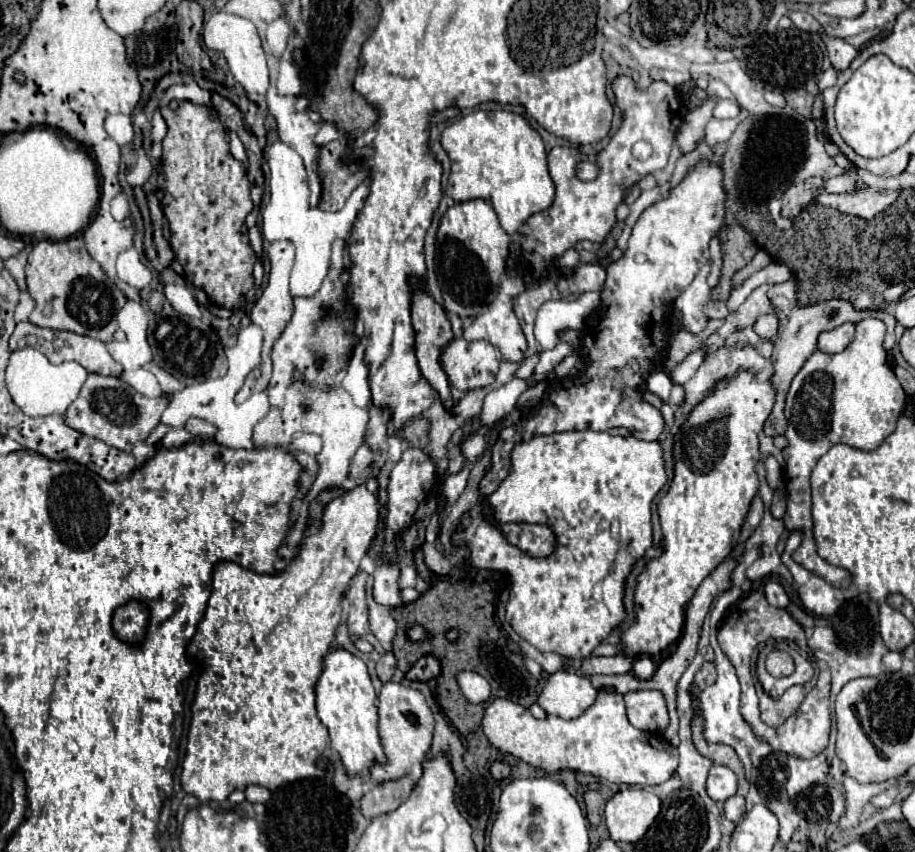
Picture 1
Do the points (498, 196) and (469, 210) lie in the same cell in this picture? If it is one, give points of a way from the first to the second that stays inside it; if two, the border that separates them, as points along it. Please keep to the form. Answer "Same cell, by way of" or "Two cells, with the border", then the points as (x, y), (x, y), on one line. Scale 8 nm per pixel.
Two cells, with the border (455, 202), (463, 203), (464, 201), (474, 199), (489, 201), (498, 216), (502, 229), (513, 238)

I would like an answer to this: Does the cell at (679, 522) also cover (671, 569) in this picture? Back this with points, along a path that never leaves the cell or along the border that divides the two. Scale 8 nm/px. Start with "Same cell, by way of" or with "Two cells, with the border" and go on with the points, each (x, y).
Same cell, by way of (678, 560)

